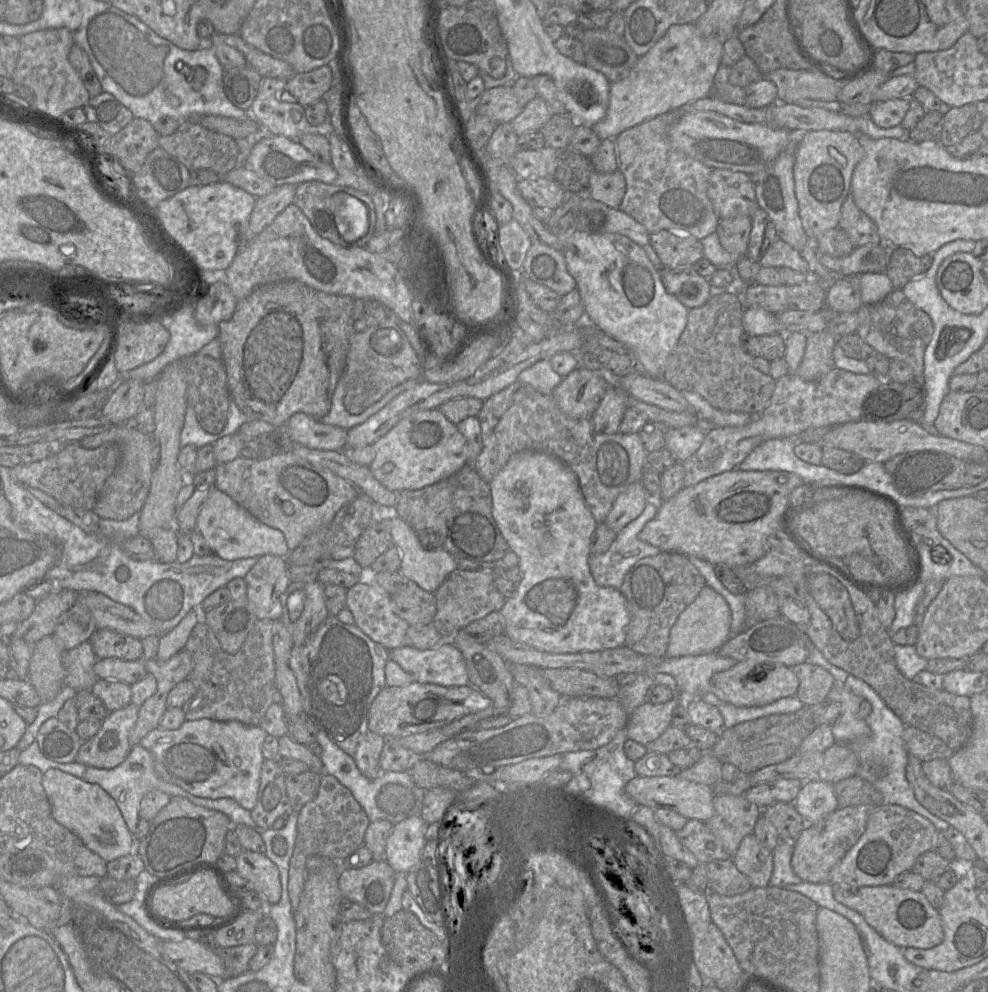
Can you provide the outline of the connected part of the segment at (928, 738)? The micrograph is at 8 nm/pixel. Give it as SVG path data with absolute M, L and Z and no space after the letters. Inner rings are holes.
M906 726L902 737L908 753L922 762L938 758L948 760L949 756L954 753L940 738L916 727Z

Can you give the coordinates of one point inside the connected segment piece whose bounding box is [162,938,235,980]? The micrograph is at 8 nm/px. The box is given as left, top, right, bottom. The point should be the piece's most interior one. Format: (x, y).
(190, 955)

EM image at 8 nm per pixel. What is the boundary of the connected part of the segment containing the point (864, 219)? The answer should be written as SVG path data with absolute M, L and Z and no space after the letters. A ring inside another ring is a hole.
M851 194L842 204L839 227L851 237L856 248L882 243L875 223L857 207Z

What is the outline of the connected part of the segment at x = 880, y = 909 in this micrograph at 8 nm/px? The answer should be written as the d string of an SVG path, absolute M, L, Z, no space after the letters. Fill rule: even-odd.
M893 885L863 886L859 888L834 887L836 901L857 911L885 940L899 948L932 948L943 940L943 927L939 911L921 891L897 888Z

